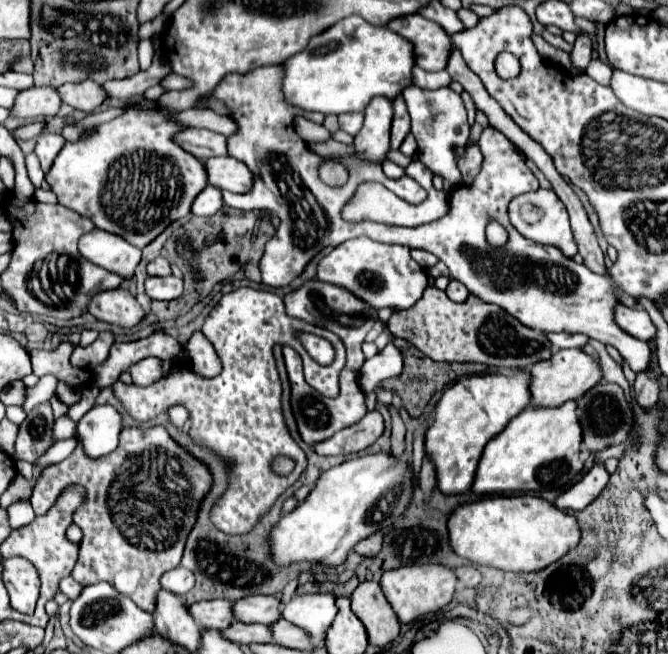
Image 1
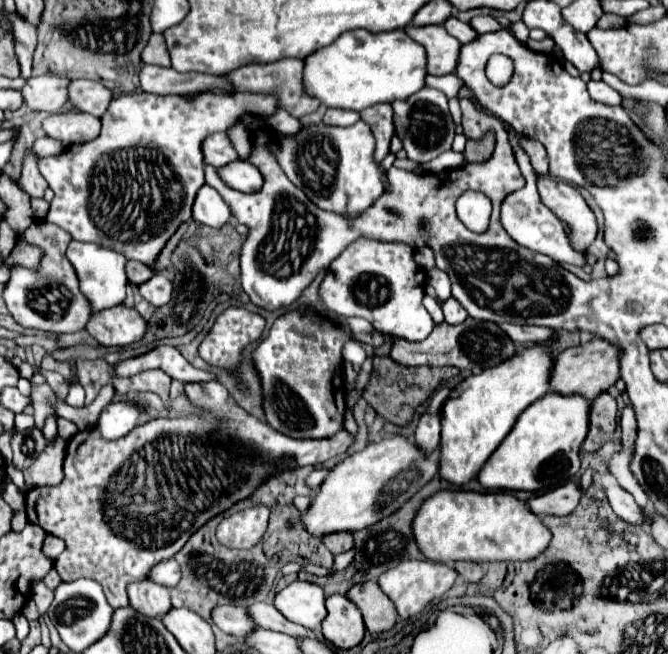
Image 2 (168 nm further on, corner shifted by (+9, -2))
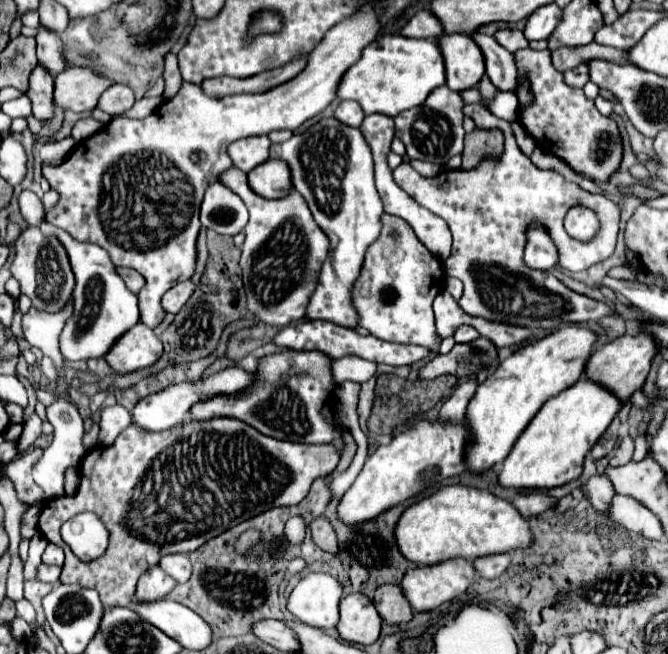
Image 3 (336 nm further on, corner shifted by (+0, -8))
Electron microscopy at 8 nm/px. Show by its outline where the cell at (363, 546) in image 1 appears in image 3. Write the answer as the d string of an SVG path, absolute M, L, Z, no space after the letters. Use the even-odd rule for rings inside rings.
M318 517L316 521L312 521L310 529L312 529L312 539L314 539L314 543L316 543L322 551L328 551L328 553L332 553L332 555L336 555L336 553L340 551L338 535L336 535L336 531L334 531L334 527L332 527L332 523L330 523L328 519Z

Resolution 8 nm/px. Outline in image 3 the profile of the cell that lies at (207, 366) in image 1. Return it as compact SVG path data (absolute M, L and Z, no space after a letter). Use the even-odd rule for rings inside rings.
M214 417L208 421L184 421L182 427L174 427L160 433L138 433L134 425L124 429L116 441L108 447L92 447L80 463L80 485L72 497L56 497L42 503L38 527L50 543L56 543L66 553L66 563L62 569L62 583L78 583L82 587L98 589L102 603L106 607L128 607L132 603L136 583L142 573L158 565L164 555L190 553L204 545L208 539L232 529L234 525L264 513L266 509L278 505L296 505L304 497L298 493L308 493L316 477L330 475L340 461L338 449L328 445L304 445L280 441L262 435L250 425L234 417ZM78 513L96 513L106 529L110 531L110 543L106 555L82 561L74 557L70 545L60 537L60 527Z

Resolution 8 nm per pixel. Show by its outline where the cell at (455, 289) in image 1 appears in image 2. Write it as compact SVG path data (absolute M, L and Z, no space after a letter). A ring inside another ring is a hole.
M453 297L443 303L443 315L445 315L445 323L449 325L457 325L467 319L467 311Z

